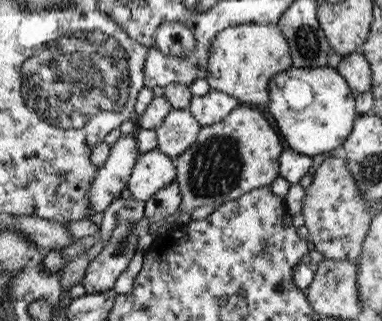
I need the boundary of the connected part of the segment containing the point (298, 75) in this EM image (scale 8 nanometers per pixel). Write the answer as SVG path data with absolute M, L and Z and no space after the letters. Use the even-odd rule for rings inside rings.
M332 67L297 68L275 75L268 84L269 112L282 132L288 148L305 156L340 151L357 122L357 95L345 77Z

